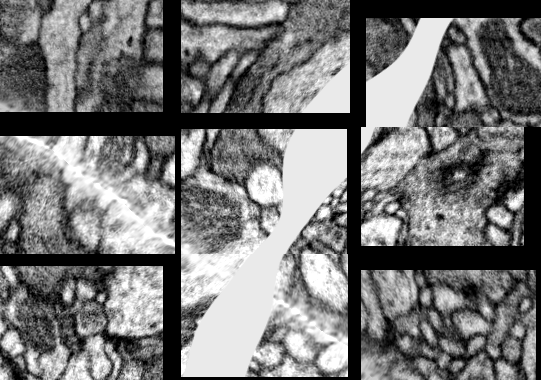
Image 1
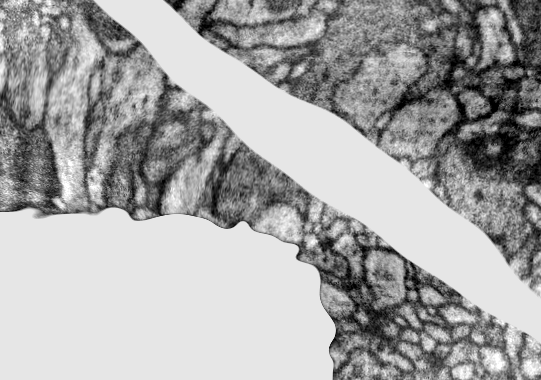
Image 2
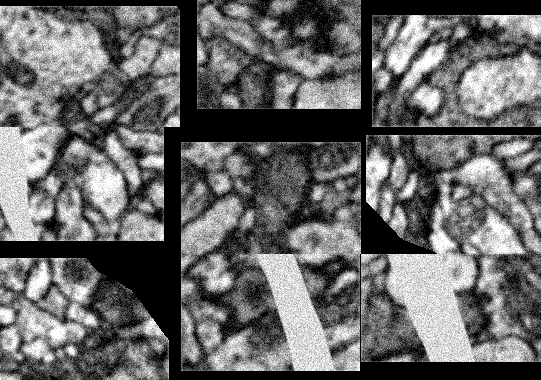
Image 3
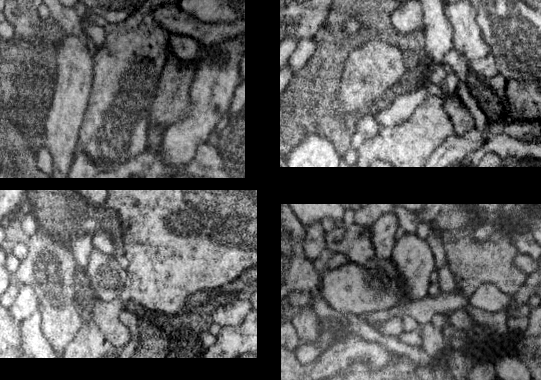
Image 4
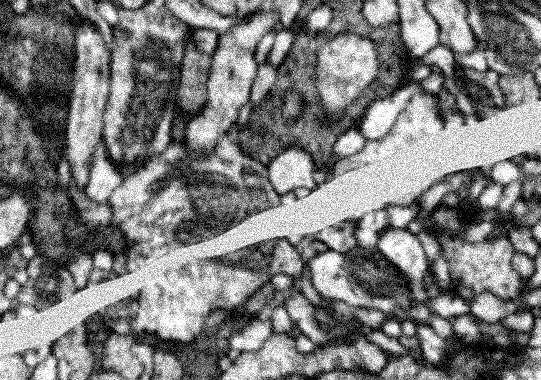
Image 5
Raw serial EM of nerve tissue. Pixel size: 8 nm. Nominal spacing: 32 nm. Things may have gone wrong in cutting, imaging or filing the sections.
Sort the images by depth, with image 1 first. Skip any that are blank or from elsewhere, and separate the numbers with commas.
1, 2, 3, 4, 5

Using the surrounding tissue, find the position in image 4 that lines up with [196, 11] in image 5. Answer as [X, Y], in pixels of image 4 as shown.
[180, 20]

